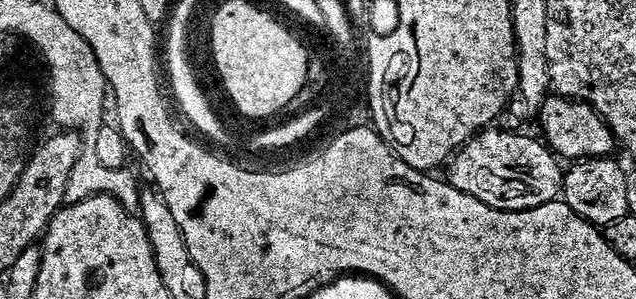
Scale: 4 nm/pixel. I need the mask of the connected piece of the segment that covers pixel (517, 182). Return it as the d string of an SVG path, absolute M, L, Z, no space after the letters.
M494 129L478 131L450 155L445 181L497 210L527 210L555 201L562 193L564 170L554 151L537 137Z

